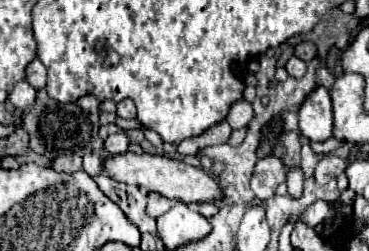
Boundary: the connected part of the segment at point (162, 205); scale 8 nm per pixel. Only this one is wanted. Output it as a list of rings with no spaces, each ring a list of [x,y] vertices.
[[[148,193],[146,215],[150,215],[150,217],[154,217],[154,219],[156,219],[156,217],[164,215],[172,205],[174,205],[174,201],[170,201],[170,199],[166,199],[166,197],[158,195],[158,193]]]

